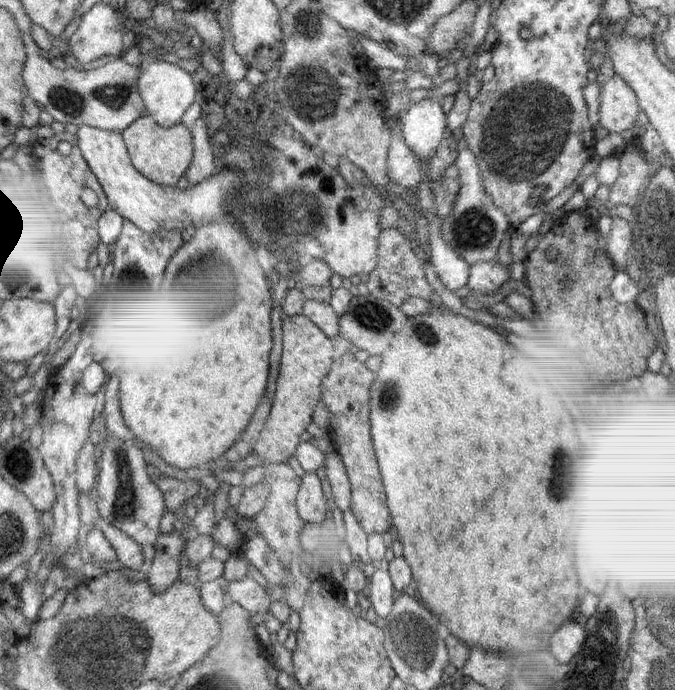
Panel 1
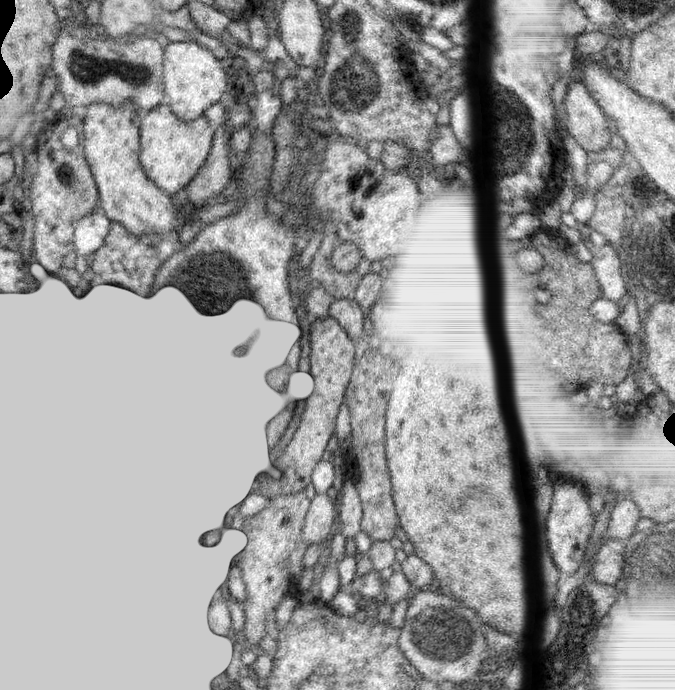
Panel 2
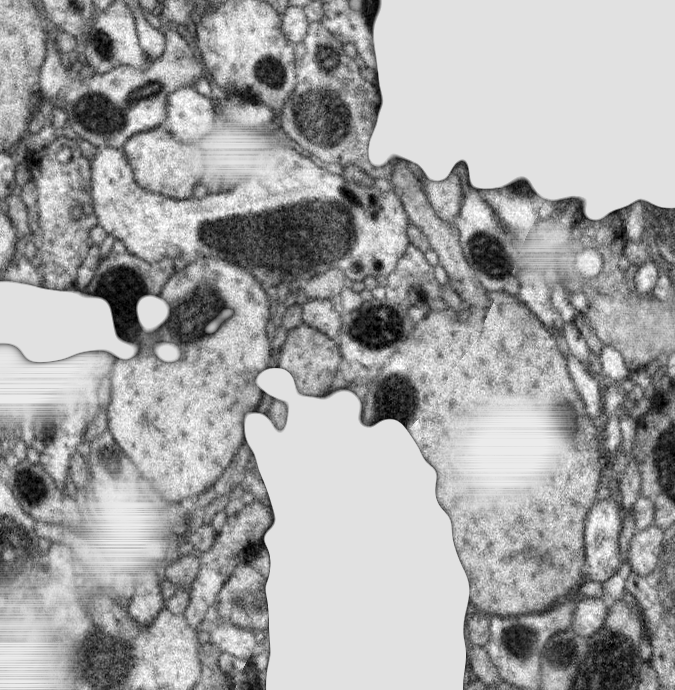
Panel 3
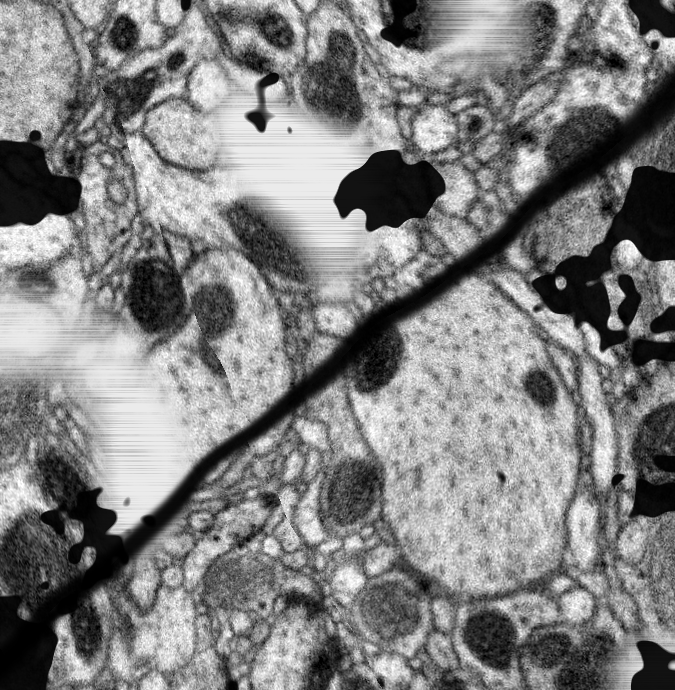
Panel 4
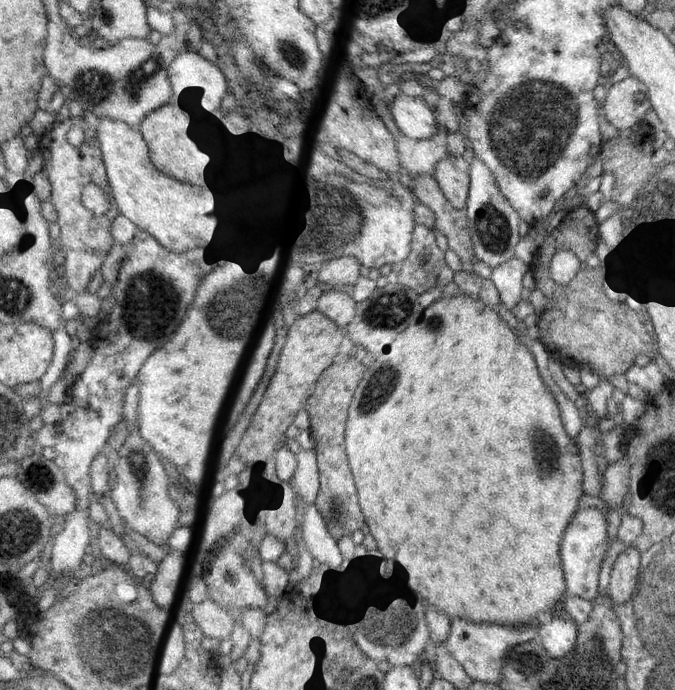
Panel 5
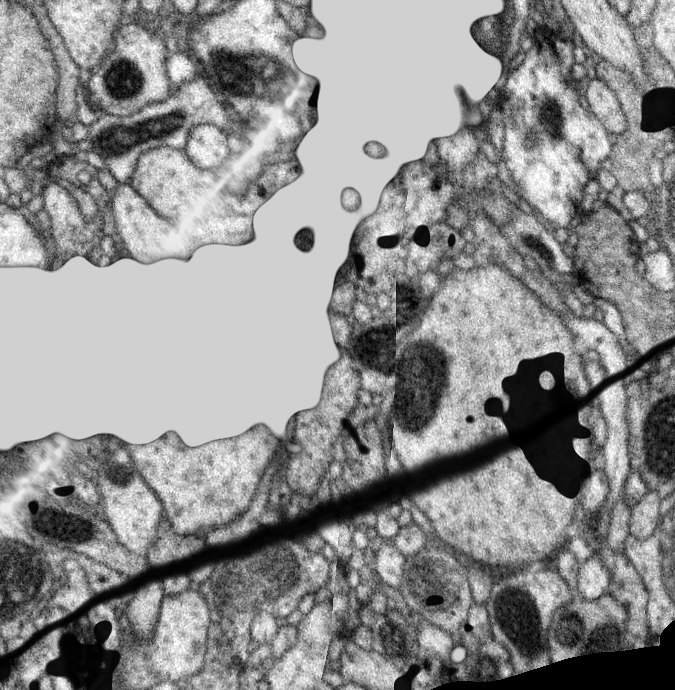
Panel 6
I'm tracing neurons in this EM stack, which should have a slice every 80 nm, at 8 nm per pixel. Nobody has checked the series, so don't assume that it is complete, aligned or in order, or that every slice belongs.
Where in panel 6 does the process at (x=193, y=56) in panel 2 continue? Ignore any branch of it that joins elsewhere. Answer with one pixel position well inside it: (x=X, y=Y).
(x=206, y=146)

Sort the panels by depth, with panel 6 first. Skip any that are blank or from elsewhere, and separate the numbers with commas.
6, 4, 3, 5, 1, 2

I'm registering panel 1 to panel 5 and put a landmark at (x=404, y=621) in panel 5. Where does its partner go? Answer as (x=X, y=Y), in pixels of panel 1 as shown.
(x=429, y=644)

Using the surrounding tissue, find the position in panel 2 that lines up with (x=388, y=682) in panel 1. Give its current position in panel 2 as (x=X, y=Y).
(x=407, y=684)

